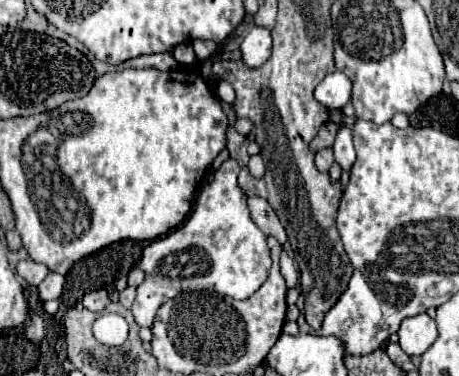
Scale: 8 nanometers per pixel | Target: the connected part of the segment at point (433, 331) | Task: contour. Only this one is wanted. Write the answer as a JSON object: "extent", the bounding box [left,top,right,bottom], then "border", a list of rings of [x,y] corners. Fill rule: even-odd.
{"extent":[397,313,437,357],"border":[[[421,313],[403,319],[397,335],[399,335],[399,345],[407,355],[411,357],[423,355],[437,339],[437,325],[427,313]]]}

